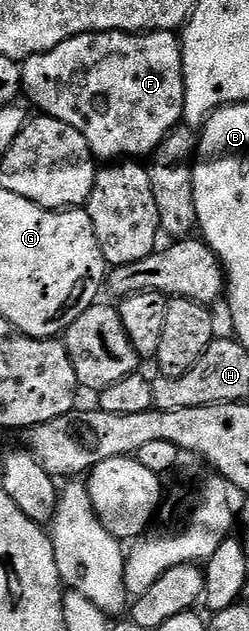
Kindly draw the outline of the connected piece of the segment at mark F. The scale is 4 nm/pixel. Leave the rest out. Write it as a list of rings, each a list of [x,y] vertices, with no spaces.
[[[166,29],[154,33],[83,33],[68,37],[50,51],[27,57],[20,65],[20,83],[23,96],[28,96],[43,116],[70,123],[74,131],[82,131],[92,156],[104,163],[151,158],[184,120],[186,87],[180,37]]]

